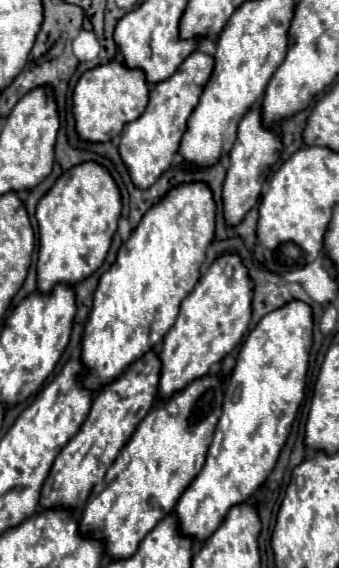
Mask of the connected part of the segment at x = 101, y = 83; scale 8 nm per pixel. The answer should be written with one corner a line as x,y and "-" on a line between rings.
110,61
86,71
74,89
74,119
78,135
86,141
114,141
126,123
138,119
148,105
150,87
142,69
130,69
122,61

